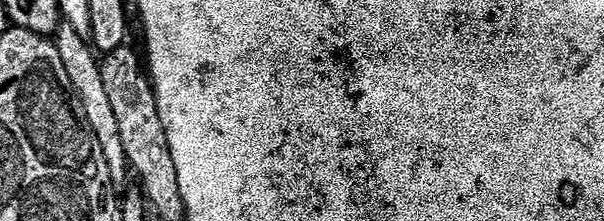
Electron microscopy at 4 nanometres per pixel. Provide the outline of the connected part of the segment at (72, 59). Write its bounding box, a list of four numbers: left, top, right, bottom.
[57,40,129,188]

